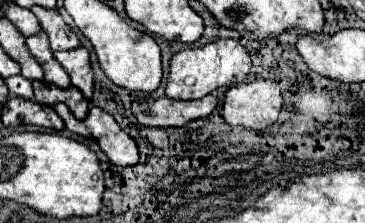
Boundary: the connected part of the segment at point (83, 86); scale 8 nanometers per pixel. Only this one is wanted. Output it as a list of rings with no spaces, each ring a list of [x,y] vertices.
[[[79,46],[75,50],[61,50],[61,52],[53,52],[57,62],[65,68],[65,72],[71,78],[71,84],[75,88],[79,88],[83,92],[83,96],[87,96],[87,100],[91,98],[93,92],[93,72],[91,72],[91,64],[89,64],[89,52]]]

